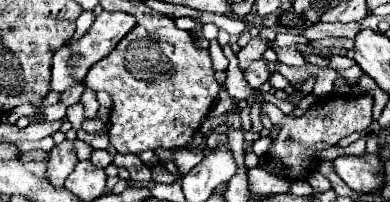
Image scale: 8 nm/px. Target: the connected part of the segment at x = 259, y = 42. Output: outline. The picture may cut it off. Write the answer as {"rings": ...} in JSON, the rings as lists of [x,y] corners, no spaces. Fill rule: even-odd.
{"rings":[[[261,35],[251,37],[251,41],[249,41],[249,43],[239,51],[239,55],[237,55],[237,57],[239,57],[239,67],[243,69],[243,67],[251,65],[255,59],[261,59],[267,47],[269,47],[269,45],[267,45],[265,39],[261,39]]]}

